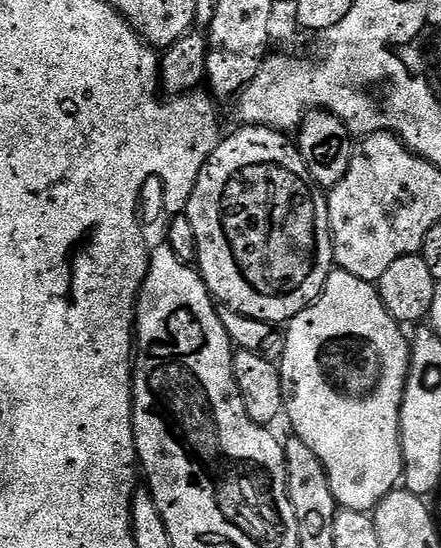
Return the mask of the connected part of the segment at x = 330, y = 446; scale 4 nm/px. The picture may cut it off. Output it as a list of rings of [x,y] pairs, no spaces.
[[[334,269],[327,277],[325,287],[321,295],[303,313],[299,313],[294,319],[289,320],[287,330],[283,335],[283,346],[279,356],[279,370],[281,372],[281,384],[285,394],[284,414],[289,415],[289,423],[293,426],[292,434],[296,438],[307,441],[307,445],[323,461],[323,469],[329,478],[331,493],[337,498],[338,504],[347,511],[372,512],[382,499],[395,490],[402,482],[405,462],[401,456],[401,406],[403,405],[403,393],[409,376],[409,348],[410,340],[405,339],[402,324],[391,317],[391,313],[383,305],[381,292],[376,286],[359,277],[351,277],[351,273],[340,269]]]

